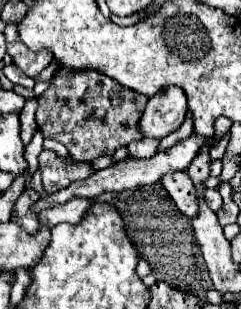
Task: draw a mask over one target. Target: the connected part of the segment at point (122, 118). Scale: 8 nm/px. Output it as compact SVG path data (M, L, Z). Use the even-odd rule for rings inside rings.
M58 70L48 90L38 96L36 124L44 138L62 142L72 160L92 162L100 156L112 156L118 146L142 138L138 120L144 112L146 102L148 98L144 94L124 88L122 84L100 72Z

